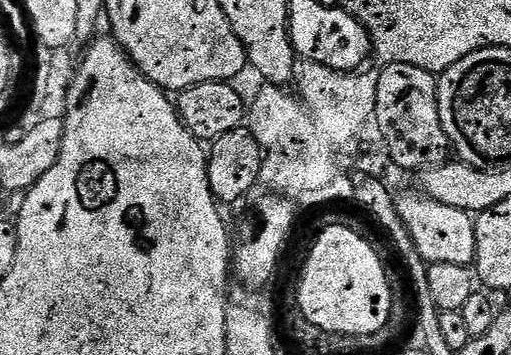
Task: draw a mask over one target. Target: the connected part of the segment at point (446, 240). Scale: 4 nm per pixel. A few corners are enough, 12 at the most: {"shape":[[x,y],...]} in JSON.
{"shape":[[424,193],[397,211],[429,264],[477,261],[474,215]]}

